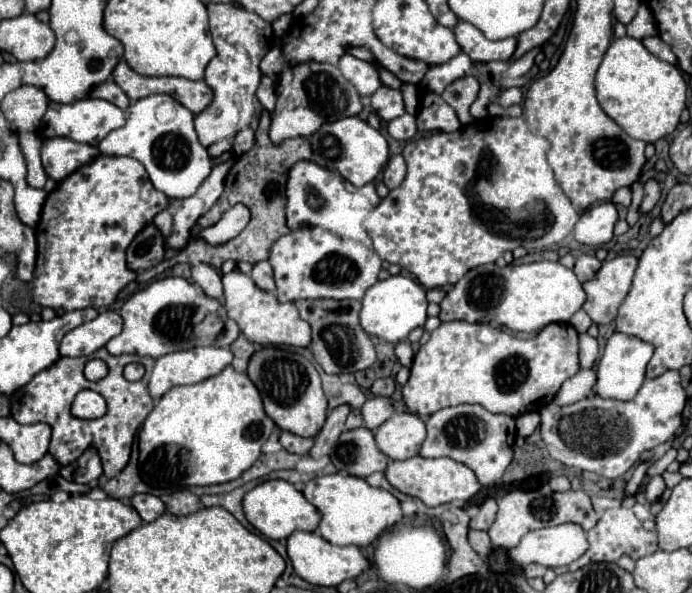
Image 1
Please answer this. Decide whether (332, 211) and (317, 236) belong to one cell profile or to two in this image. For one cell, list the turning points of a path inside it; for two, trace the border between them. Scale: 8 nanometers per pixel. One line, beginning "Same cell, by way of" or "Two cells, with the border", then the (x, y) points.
Two cells, with the border (290, 230), (295, 230), (305, 225), (320, 225), (332, 231), (341, 239), (361, 241), (367, 247), (372, 248)

